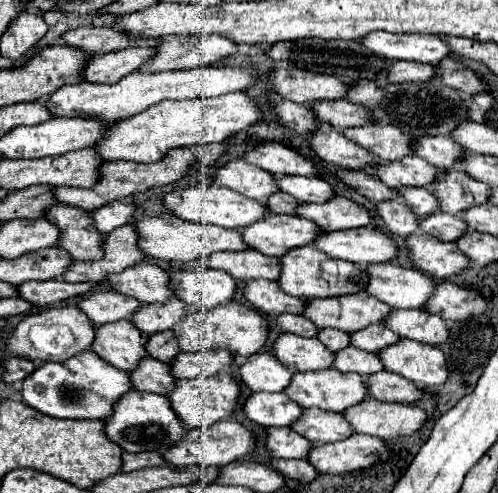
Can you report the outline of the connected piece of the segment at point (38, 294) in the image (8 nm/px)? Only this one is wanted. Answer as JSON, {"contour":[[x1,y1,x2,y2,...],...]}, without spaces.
{"contour":[[46,280,46,282,24,282,16,286,18,296,26,302,30,302,36,308,52,306,56,302,62,302,72,296,80,296,88,290,92,290,96,284,68,284,64,280]]}

